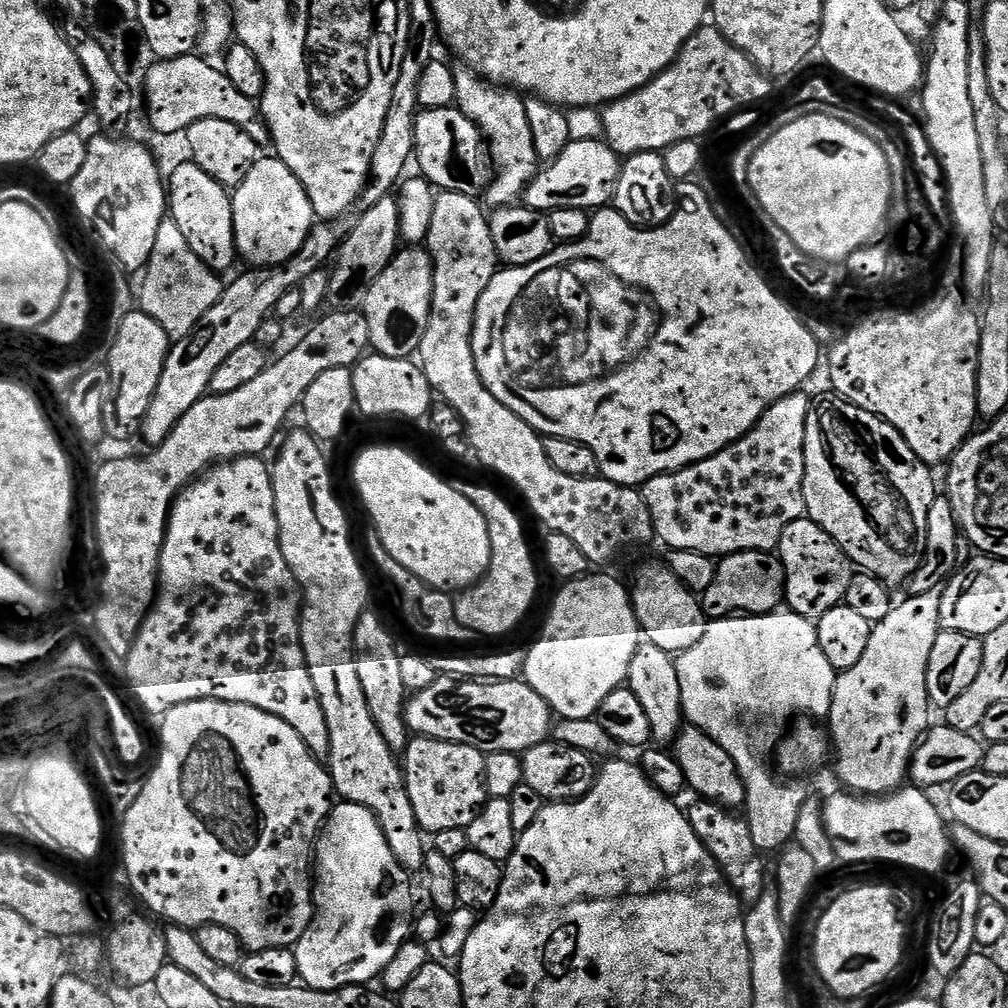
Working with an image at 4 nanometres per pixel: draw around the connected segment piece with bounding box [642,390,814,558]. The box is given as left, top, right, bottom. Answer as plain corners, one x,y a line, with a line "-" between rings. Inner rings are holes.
801,390
799,392
791,392
786,398
778,398
778,402
774,402
766,410
766,414
762,414
762,418
745,436
738,438
738,442
718,450
718,454
714,454
697,464
688,464
676,472
664,472
660,476
650,478
642,485
646,510
650,510
650,518
656,531
655,539
657,541
661,540
666,546
665,549
694,550
698,554
706,554
713,558
732,556
736,552
766,552
772,554
779,549
782,530
786,530
786,526
790,526
790,522
803,520
806,516
804,511
804,475
806,474
804,447
806,446
806,422
808,421
810,410
814,406
811,399
808,401
806,393
807,391

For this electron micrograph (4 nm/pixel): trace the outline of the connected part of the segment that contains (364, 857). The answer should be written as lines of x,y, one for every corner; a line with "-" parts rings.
337,803
316,842
312,921
294,946
299,979
307,987
323,992
371,985
371,980
383,973
390,958
394,958
409,939
408,879
409,873
394,858
394,850
390,850
390,842
386,842
386,834
382,834
376,815
366,810
366,806

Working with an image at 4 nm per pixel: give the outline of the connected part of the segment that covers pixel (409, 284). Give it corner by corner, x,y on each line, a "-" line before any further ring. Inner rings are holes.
401,247
364,295
362,311
368,327
368,343
375,355
407,360
419,353
426,322
430,322
433,286
432,256
427,247

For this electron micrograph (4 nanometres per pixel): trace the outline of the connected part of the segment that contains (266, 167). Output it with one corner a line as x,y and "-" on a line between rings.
279,158
264,159
257,159
250,174
246,174
246,178
231,193
236,251
243,259
245,256
249,260
252,268
273,268
276,264
285,264
290,258
294,258
294,254
302,250
312,225
317,219
300,179

